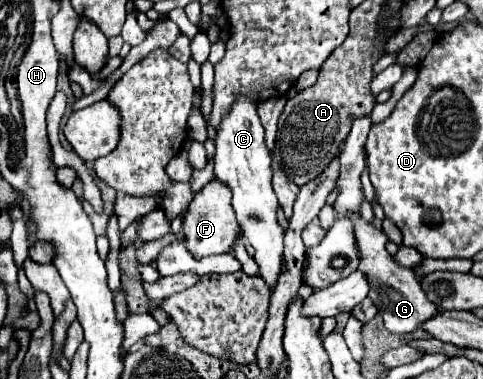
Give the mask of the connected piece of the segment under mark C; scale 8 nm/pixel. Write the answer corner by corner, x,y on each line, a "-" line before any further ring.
239,97
231,107
229,115
223,117
223,123
217,131
215,139
217,153
215,161
215,177
225,183
233,193
233,209
237,221
241,225
243,237
253,245
253,259
259,265
259,273
269,287
275,287
275,279
283,273
283,227
277,221
279,201
271,187
271,153
265,145
265,129
257,115
257,105
247,97

